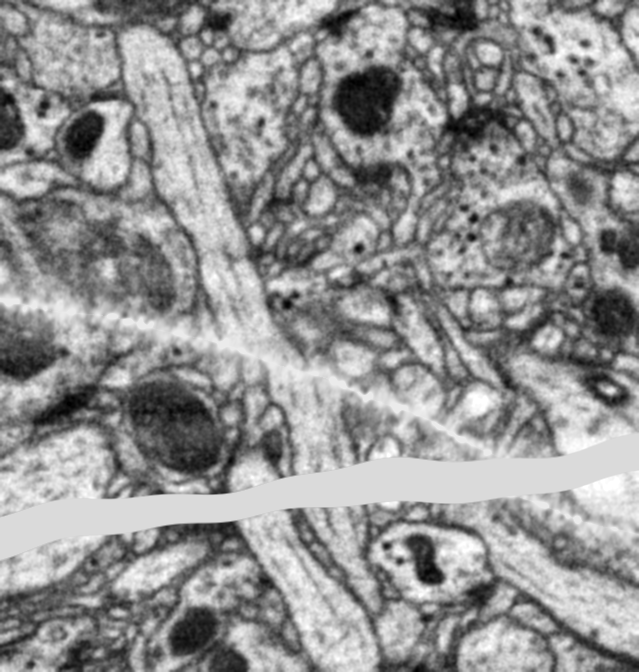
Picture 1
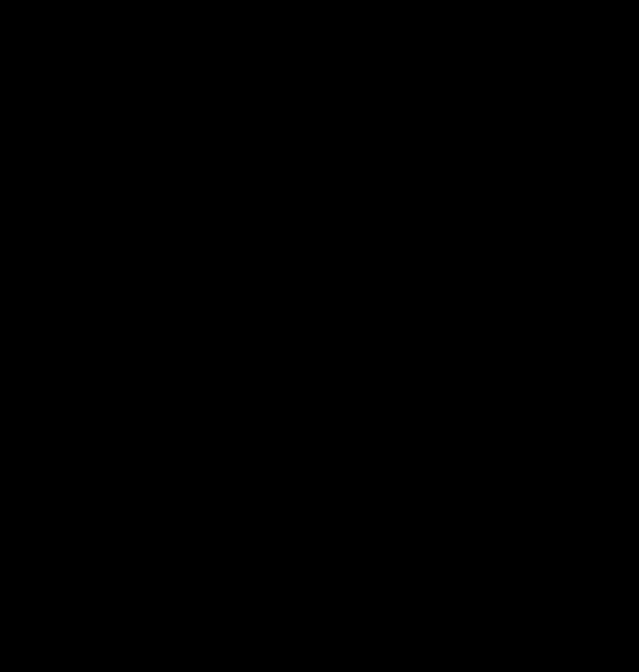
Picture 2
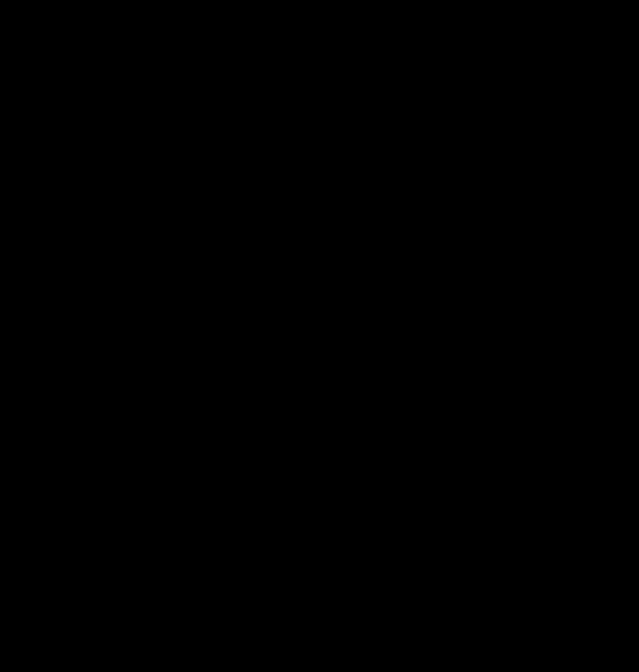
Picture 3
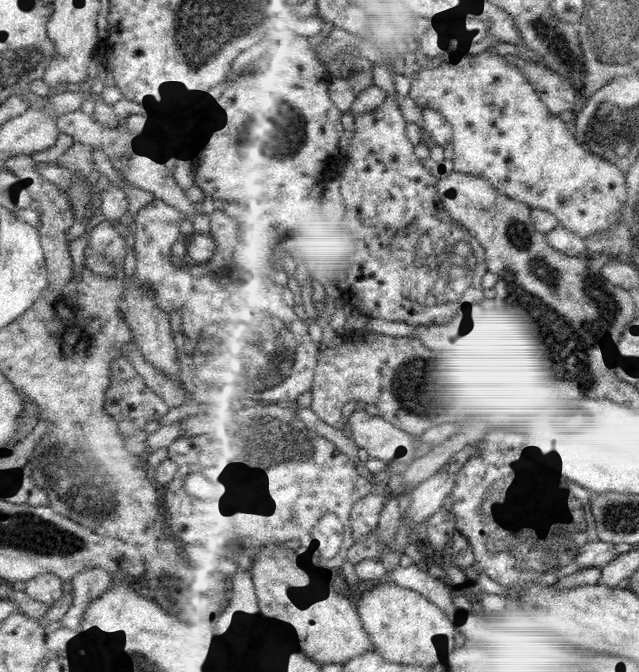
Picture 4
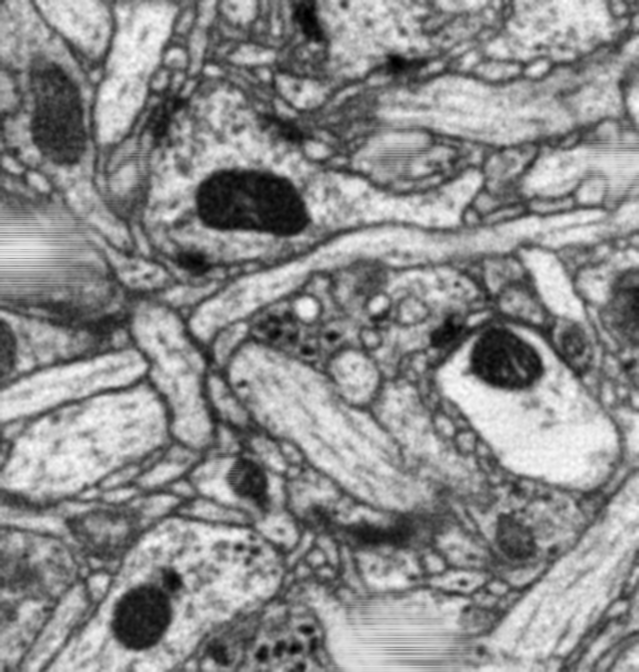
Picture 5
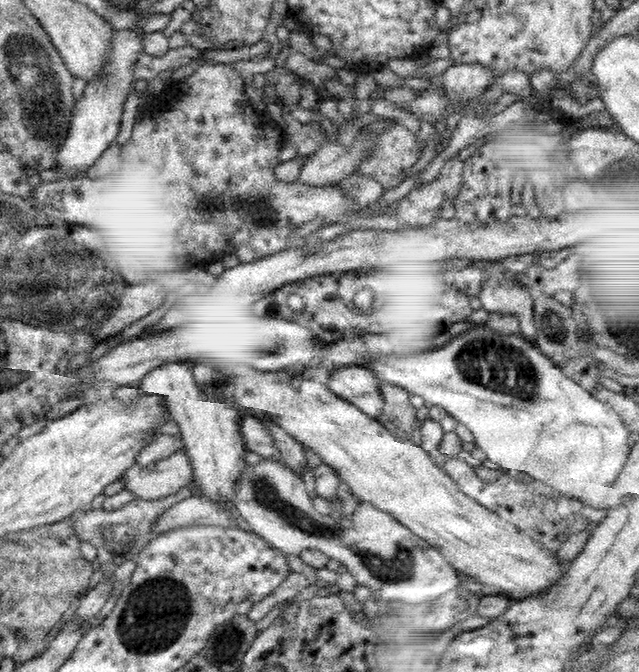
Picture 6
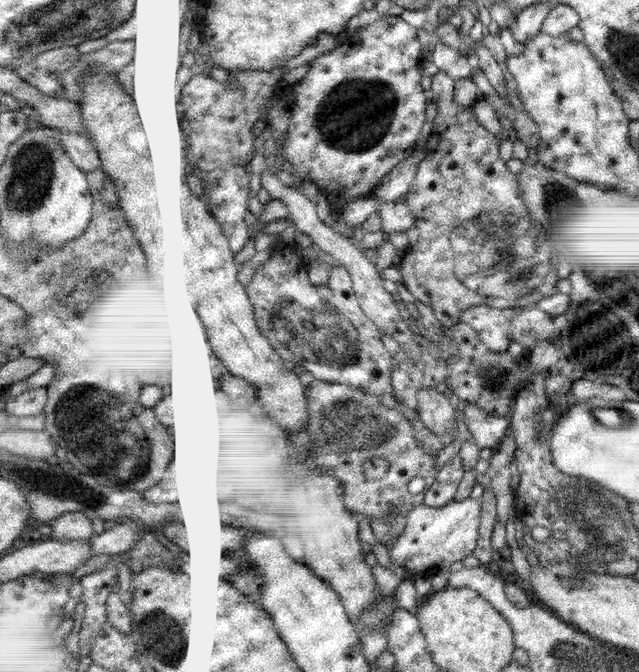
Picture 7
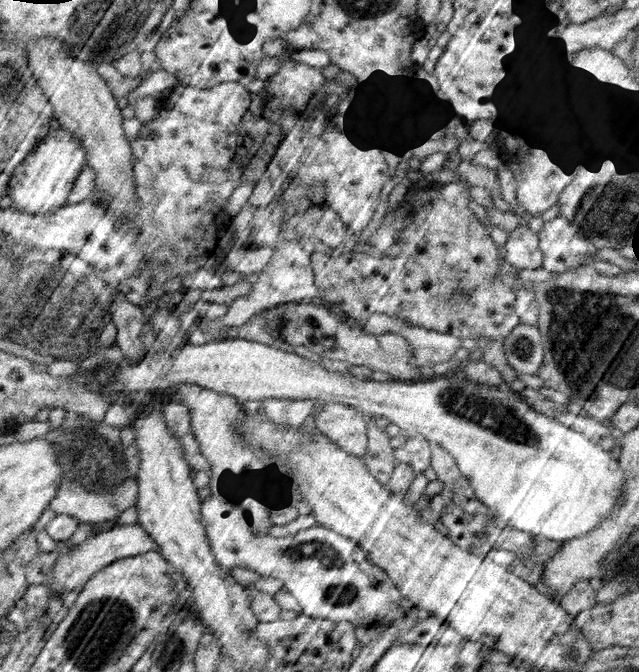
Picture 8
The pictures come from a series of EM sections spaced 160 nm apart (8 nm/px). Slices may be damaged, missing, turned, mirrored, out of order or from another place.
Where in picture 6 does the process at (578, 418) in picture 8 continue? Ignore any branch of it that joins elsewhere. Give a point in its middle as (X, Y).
(636, 420)

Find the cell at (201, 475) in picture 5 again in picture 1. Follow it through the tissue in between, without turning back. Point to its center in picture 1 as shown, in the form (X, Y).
(435, 564)

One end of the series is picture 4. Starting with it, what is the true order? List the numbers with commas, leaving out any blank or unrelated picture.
4, 7, 1, 8, 6, 5

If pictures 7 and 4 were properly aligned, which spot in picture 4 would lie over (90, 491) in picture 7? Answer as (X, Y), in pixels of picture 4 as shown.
(69, 540)

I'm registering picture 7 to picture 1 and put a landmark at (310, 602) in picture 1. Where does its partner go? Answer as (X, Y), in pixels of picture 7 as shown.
(276, 583)

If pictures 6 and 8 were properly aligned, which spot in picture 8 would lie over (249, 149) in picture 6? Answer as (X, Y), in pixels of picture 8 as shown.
(228, 177)

